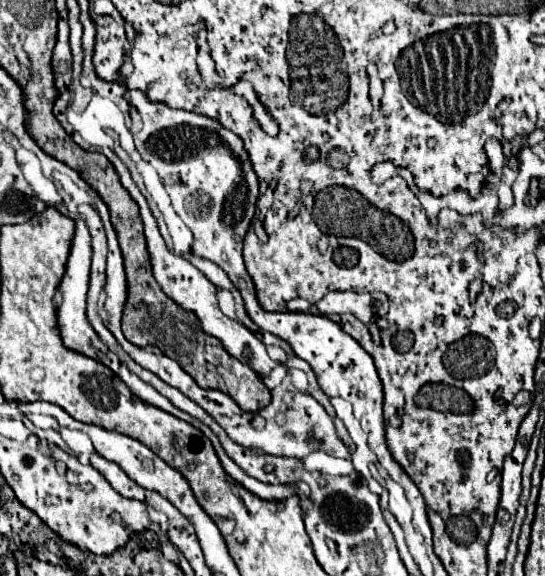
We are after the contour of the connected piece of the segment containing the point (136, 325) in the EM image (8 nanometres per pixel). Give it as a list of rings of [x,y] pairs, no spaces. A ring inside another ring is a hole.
[[[71,138],[69,140],[37,140],[41,150],[59,162],[67,164],[79,176],[101,196],[101,200],[107,204],[111,214],[111,224],[117,232],[119,248],[123,254],[125,274],[127,274],[127,302],[123,308],[121,328],[123,336],[135,344],[135,346],[157,346],[165,356],[179,362],[179,366],[201,386],[201,388],[215,388],[225,394],[229,394],[243,410],[257,412],[265,408],[271,402],[271,392],[263,384],[257,372],[253,372],[247,364],[241,364],[237,358],[229,356],[223,348],[223,344],[205,334],[195,322],[193,314],[177,306],[171,298],[163,294],[159,284],[155,282],[149,266],[149,254],[145,248],[145,236],[143,236],[143,222],[139,218],[139,208],[131,200],[131,196],[125,192],[125,188],[119,182],[117,172],[113,170],[111,162],[99,154],[99,152],[85,152],[81,150]]]

